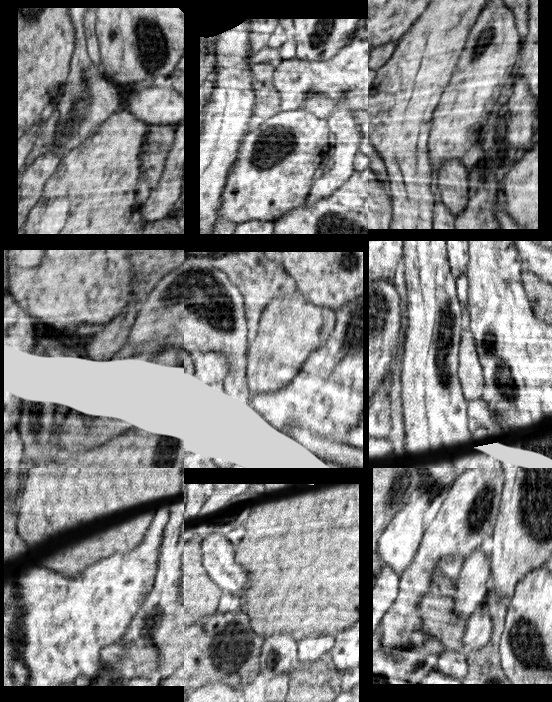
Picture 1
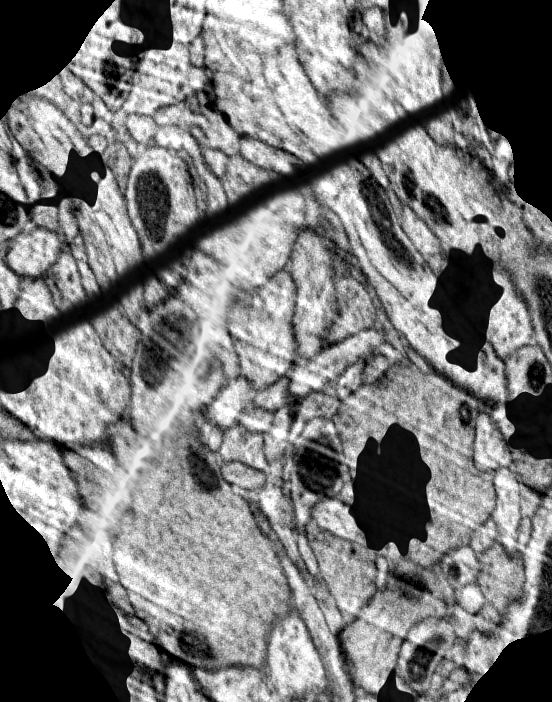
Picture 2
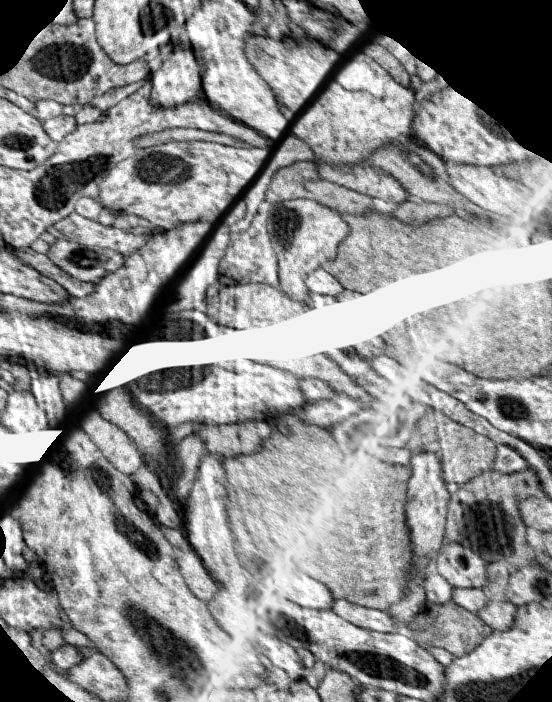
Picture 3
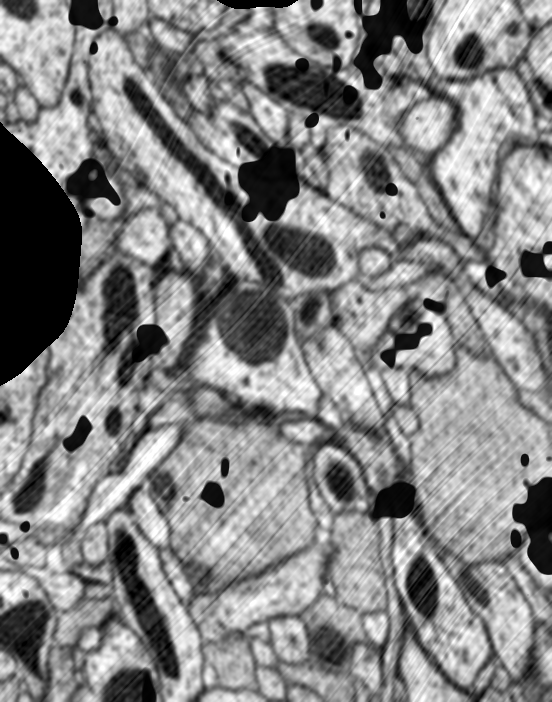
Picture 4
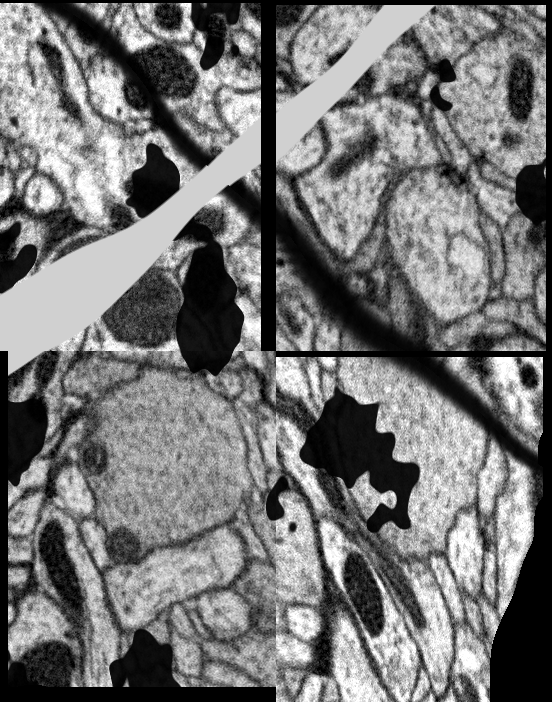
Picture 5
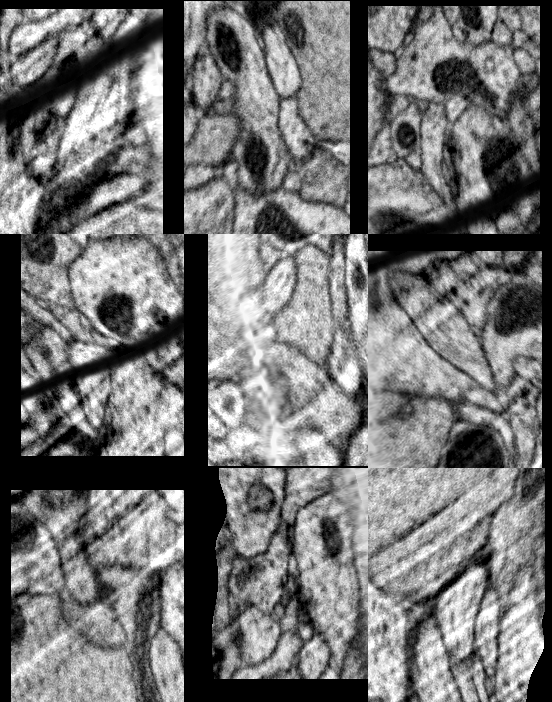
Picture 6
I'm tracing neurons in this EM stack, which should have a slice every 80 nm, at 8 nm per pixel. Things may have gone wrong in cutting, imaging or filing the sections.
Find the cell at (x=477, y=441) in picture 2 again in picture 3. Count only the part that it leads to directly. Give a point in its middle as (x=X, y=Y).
(x=305, y=590)

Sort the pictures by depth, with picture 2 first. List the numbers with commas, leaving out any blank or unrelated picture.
2, 1, 6, 3, 4, 5

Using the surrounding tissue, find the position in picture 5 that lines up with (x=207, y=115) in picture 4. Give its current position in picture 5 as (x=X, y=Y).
(x=111, y=75)

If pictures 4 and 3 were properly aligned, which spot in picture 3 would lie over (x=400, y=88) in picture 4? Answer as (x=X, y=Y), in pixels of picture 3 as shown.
(x=116, y=110)

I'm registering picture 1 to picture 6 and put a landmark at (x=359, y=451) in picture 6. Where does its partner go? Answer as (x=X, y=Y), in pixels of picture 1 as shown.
(x=155, y=664)

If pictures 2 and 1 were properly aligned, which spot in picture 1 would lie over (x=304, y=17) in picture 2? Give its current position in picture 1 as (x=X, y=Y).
(x=468, y=69)

